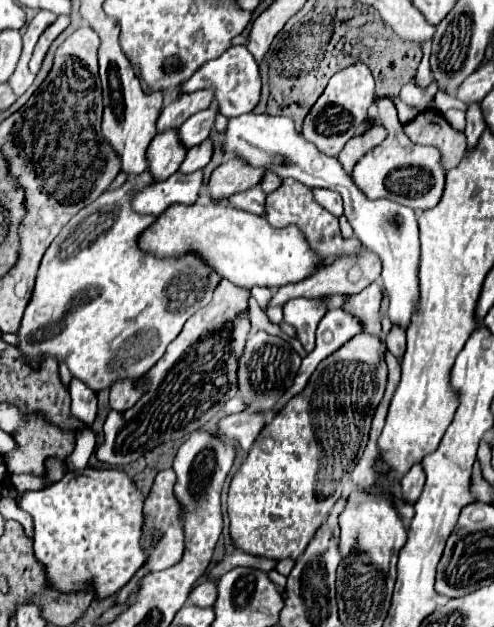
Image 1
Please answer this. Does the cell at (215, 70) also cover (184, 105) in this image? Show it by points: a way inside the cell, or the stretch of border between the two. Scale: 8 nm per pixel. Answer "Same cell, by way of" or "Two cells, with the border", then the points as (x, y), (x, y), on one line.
Two cells, with the border (180, 95), (190, 94), (196, 92), (197, 90), (202, 90), (203, 88), (214, 88), (215, 106)

